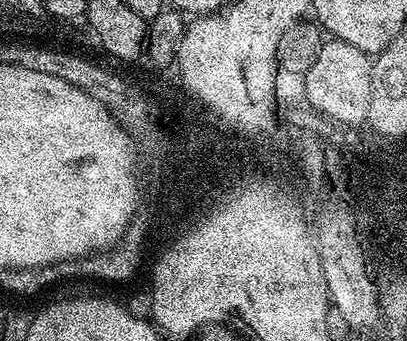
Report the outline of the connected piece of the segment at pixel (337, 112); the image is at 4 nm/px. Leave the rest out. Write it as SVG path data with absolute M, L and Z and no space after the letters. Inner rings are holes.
M329 38L318 53L318 61L303 75L310 105L333 123L363 124L370 109L373 66L373 60L362 49L354 49L354 45L341 39Z

